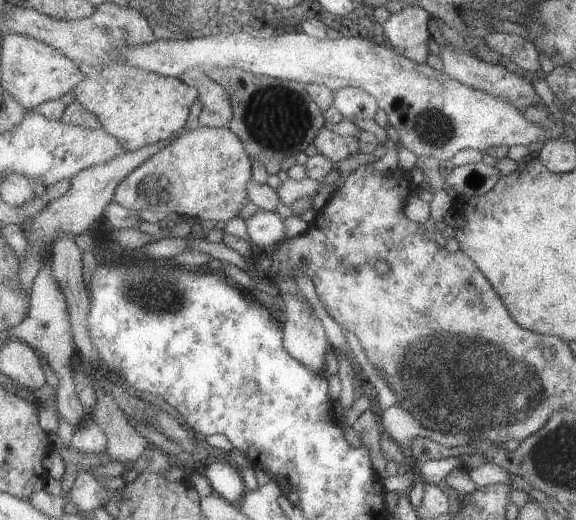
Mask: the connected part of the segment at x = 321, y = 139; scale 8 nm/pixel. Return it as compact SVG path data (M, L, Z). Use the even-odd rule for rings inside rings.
M323 126L318 129L313 145L317 152L331 160L332 164L343 160L351 153L358 152L356 136L341 136Z

